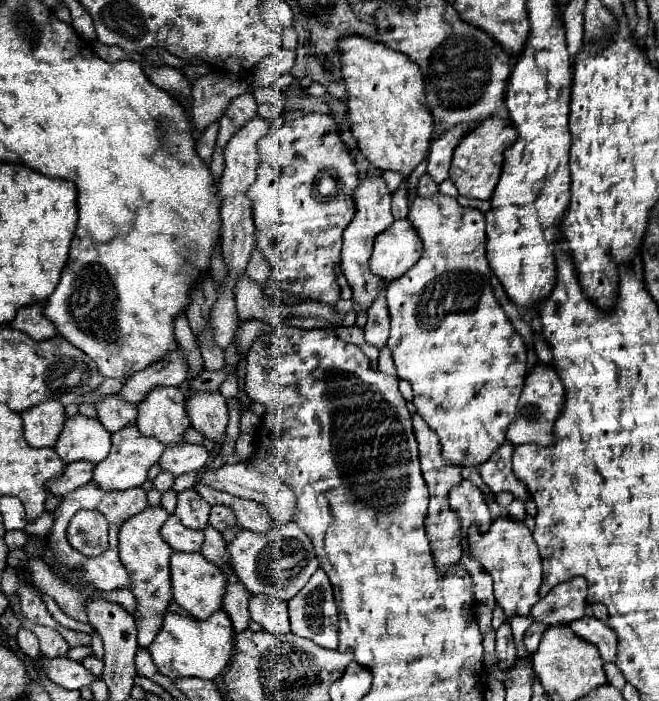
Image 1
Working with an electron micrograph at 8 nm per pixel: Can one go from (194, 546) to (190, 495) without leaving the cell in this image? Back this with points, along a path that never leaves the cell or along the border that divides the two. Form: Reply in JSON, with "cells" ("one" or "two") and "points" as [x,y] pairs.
{"cells":"two","points":[[174,515],[177,516],[177,518],[179,518],[179,520],[181,520],[181,522],[185,526],[187,526],[187,528],[203,531]]}

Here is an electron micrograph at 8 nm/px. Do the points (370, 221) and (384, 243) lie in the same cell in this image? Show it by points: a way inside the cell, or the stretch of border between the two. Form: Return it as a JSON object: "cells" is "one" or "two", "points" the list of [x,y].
{"cells":"two","points":[[385,282],[383,278],[373,274],[369,262],[373,253],[375,238],[385,232],[387,228],[390,228],[396,219]]}

